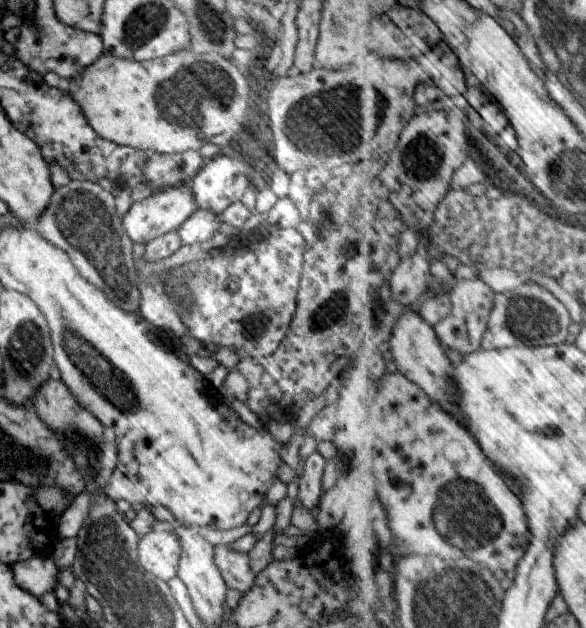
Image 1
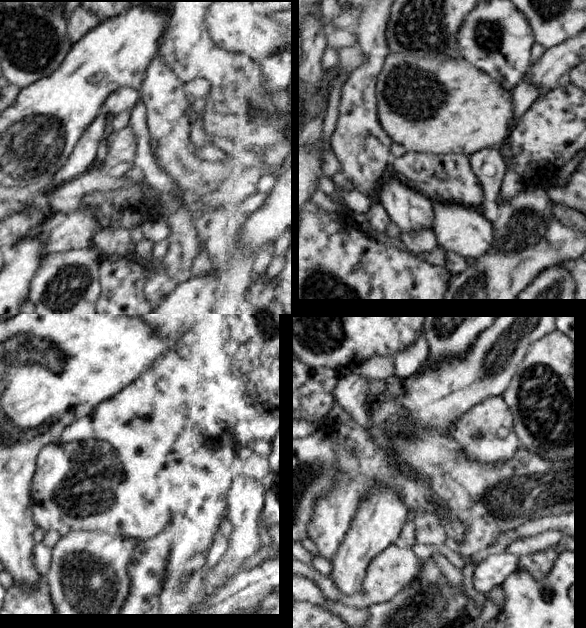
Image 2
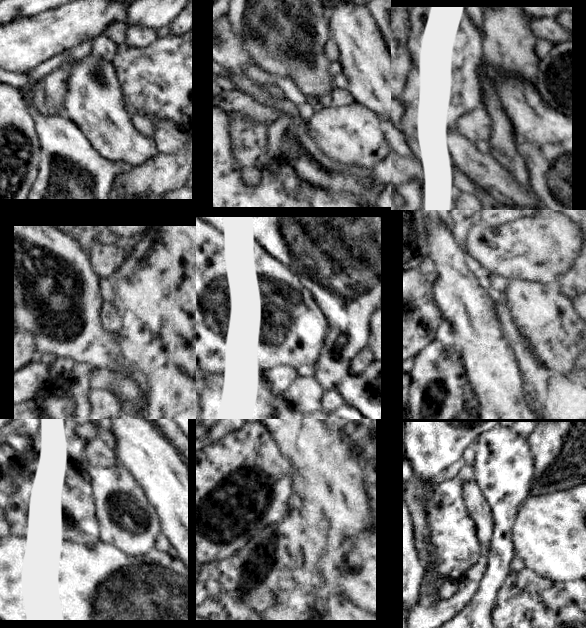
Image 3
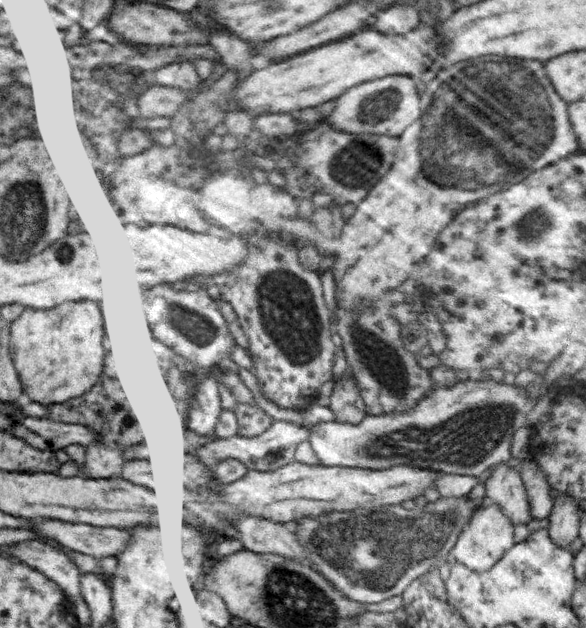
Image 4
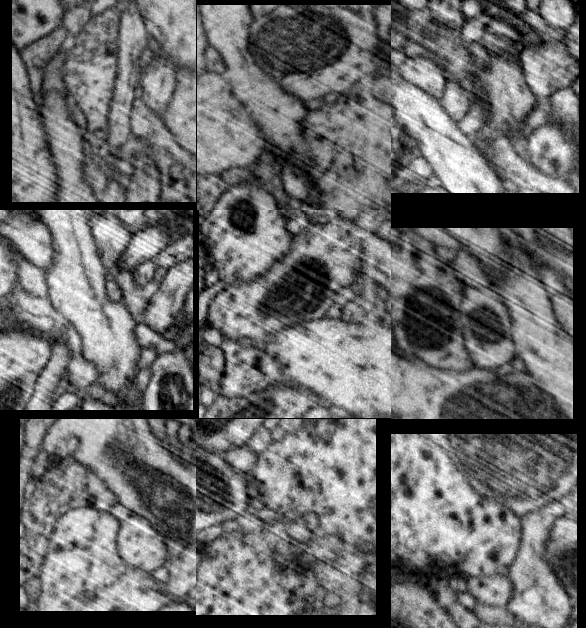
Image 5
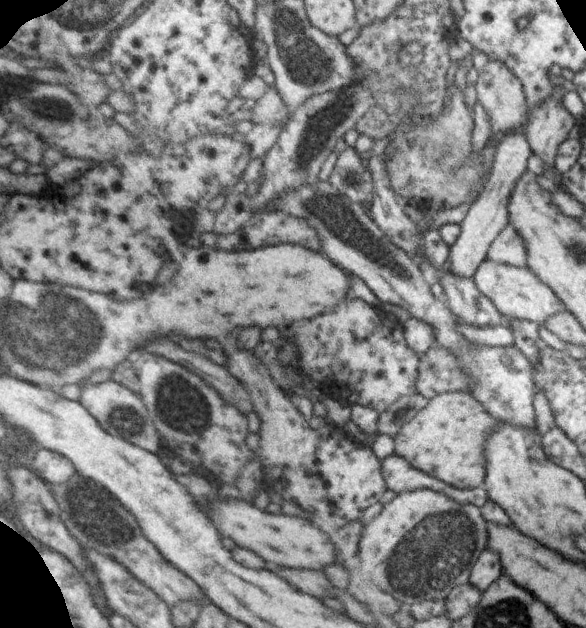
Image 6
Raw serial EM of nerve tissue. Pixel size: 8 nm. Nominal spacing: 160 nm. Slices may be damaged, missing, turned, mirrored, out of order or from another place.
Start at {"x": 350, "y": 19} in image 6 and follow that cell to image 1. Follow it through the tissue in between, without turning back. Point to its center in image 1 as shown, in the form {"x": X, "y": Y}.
{"x": 158, "y": 551}

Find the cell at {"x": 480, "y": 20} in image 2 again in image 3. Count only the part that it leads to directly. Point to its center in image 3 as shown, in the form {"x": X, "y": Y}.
{"x": 504, "y": 465}

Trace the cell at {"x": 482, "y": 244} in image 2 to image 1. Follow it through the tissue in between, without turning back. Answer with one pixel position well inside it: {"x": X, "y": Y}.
{"x": 162, "y": 213}

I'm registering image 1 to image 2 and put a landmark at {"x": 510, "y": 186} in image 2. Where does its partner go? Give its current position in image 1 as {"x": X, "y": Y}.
{"x": 96, "y": 177}

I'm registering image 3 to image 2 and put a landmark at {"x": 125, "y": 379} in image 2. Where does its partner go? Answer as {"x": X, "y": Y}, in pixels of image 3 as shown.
{"x": 18, "y": 611}

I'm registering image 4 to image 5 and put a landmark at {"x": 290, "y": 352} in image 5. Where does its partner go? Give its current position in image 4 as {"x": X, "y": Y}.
{"x": 340, "y": 329}

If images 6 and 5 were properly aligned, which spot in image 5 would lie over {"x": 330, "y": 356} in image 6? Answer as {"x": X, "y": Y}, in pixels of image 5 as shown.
{"x": 284, "y": 258}

